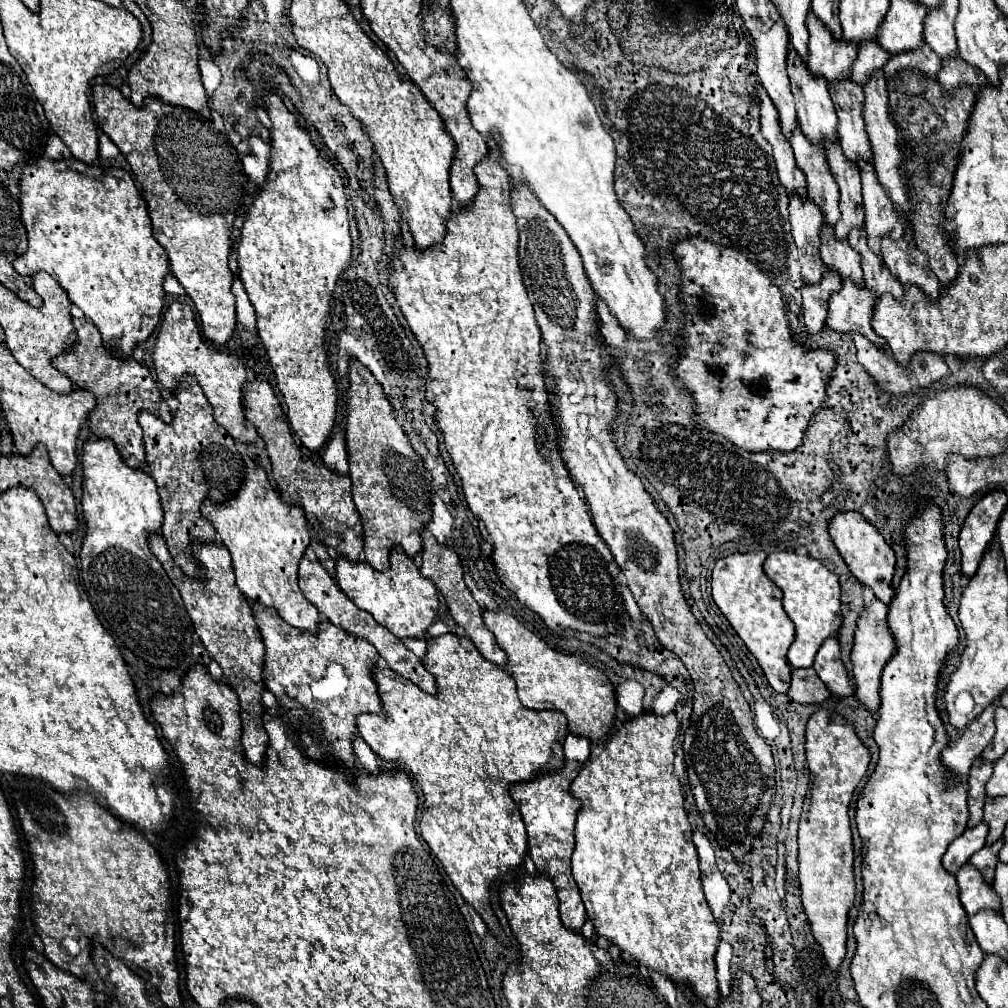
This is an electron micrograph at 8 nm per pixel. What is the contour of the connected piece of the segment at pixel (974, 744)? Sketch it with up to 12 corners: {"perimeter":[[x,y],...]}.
{"perimeter":[[998,698],[960,740],[942,750],[942,764],[962,782],[994,738]]}

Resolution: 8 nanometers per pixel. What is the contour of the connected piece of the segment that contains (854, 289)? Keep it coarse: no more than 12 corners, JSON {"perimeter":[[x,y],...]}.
{"perimeter":[[842,280],[828,300],[826,324],[836,332],[860,332],[884,346],[872,330],[876,296]]}

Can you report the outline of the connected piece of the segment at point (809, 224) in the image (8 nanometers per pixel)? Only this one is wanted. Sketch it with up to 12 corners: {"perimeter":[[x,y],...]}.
{"perimeter":[[790,196],[792,238],[802,280],[820,282],[824,214],[810,198]]}

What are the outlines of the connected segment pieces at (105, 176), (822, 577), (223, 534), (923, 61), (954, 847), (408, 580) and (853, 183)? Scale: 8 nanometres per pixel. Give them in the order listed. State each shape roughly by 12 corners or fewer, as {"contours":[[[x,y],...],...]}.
{"contours":[[[28,162],[28,250],[128,356],[164,308],[164,248],[122,168]],[[768,554],[796,626],[792,668],[810,668],[842,624],[838,578],[818,560]],[[262,466],[204,500],[236,584],[292,626],[318,630],[298,588],[310,544],[300,506]],[[928,44],[916,52],[892,54],[884,64],[890,80],[900,70],[912,68],[936,76],[940,56]],[[988,824],[966,828],[944,854],[954,874],[986,842]],[[338,556],[336,580],[398,638],[438,614],[436,586],[414,560],[384,572]],[[824,142],[840,186],[840,220],[846,238],[864,224],[860,170],[838,142]]]}

